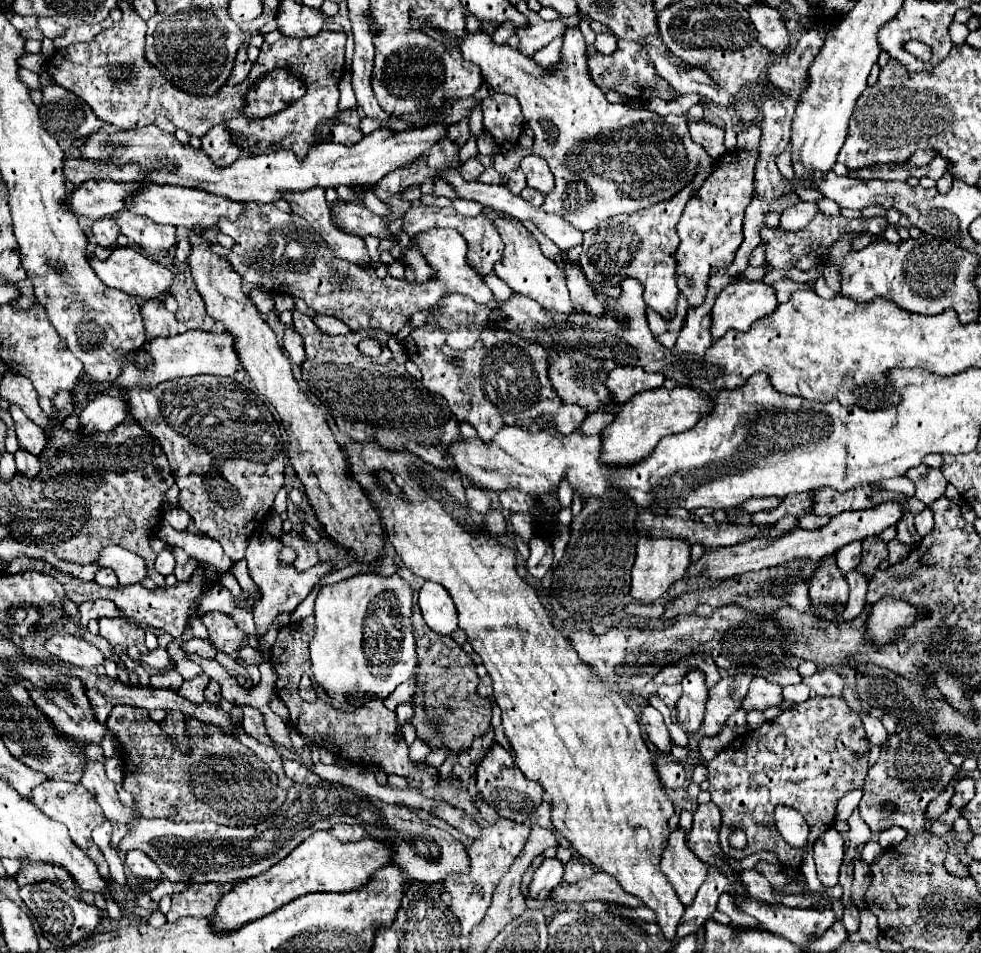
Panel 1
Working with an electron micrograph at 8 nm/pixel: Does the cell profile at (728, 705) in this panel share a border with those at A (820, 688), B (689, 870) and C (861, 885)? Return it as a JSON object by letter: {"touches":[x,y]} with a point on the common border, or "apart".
{"A":"apart","B":"apart","C":"apart"}

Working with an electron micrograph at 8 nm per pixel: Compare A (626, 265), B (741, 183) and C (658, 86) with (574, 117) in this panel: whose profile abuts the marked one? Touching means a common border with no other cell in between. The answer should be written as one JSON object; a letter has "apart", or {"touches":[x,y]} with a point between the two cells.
{"A":{"touches":[643,208]},"B":{"touches":[708,176]},"C":{"touches":[590,75]}}

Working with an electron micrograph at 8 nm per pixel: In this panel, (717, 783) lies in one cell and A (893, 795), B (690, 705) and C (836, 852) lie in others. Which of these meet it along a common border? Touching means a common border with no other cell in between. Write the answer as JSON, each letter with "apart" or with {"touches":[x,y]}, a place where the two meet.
{"A":{"touches":[865,778]},"B":"apart","C":{"touches":[820,833]}}

